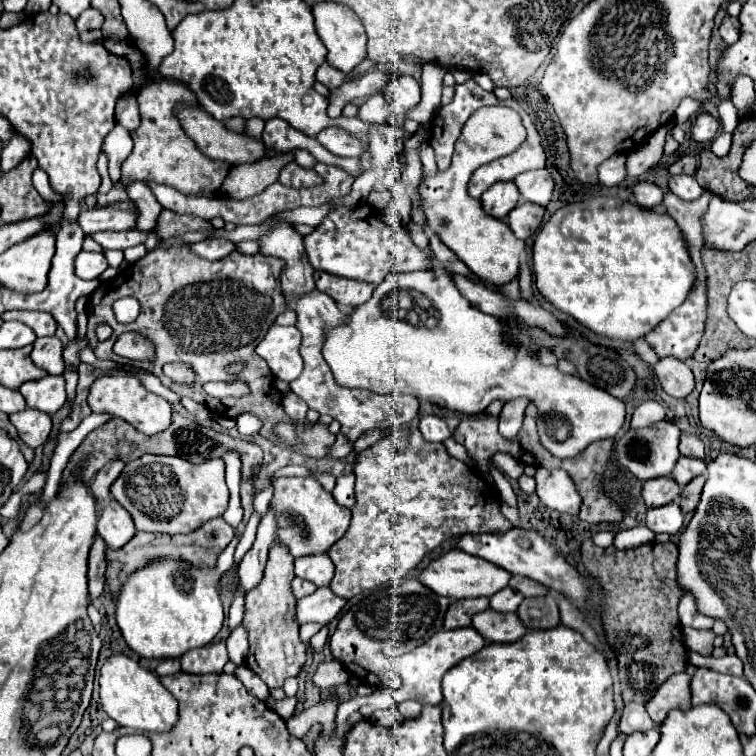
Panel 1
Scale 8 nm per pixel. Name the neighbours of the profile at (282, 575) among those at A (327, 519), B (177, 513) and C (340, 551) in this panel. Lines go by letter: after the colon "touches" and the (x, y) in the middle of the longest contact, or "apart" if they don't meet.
A: touches (286, 547)
B: apart
C: apart

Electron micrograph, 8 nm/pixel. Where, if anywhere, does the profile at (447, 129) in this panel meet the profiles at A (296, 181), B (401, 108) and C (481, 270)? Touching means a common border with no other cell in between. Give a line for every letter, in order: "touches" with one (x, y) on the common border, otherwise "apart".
A: apart
B: apart
C: touches (461, 131)

